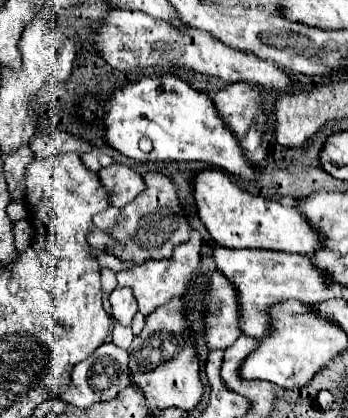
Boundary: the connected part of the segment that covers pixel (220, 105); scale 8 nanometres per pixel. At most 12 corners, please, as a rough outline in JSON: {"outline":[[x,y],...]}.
{"outline":[[234,82],[214,96],[244,152],[266,130],[264,90]]}

